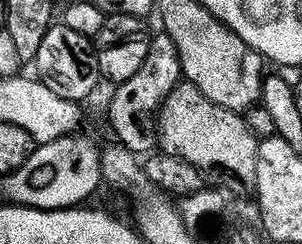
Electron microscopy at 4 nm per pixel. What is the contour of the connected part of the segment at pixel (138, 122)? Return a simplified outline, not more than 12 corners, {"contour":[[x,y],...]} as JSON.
{"contour":[[153,34],[142,69],[115,84],[115,142],[158,147],[166,97],[182,81],[178,49]]}

